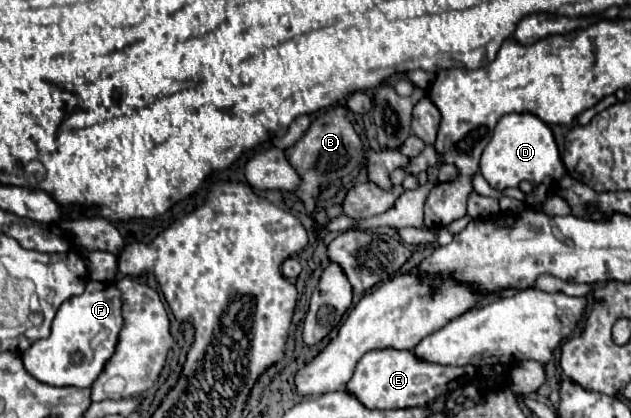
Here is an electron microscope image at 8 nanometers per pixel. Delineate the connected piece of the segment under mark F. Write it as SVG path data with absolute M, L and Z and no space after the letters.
M89 281L85 293L61 303L51 323L51 335L35 341L25 353L25 369L39 381L65 387L91 387L115 353L119 333L123 329L123 299L115 285Z

